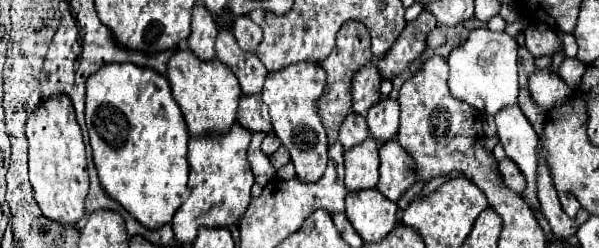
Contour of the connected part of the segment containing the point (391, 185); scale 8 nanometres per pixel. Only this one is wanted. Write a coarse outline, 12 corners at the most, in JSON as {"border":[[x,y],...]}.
{"border":[[396,139],[380,147],[376,189],[398,201],[416,183],[416,163]]}

